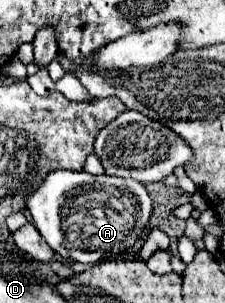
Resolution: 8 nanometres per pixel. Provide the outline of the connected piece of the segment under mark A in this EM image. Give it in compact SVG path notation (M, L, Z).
M53 171L45 177L43 185L29 195L27 211L31 213L33 225L39 229L41 237L49 247L63 259L79 261L83 265L95 265L97 261L115 257L135 245L139 231L143 231L153 213L153 201L145 185L133 179L121 179L111 175L89 175L85 171Z

